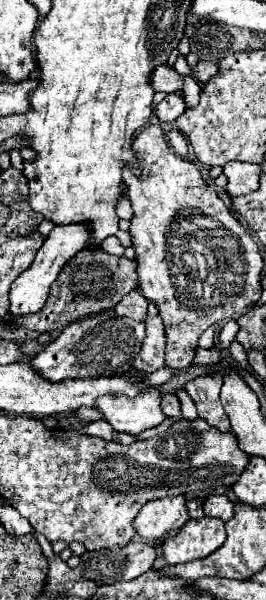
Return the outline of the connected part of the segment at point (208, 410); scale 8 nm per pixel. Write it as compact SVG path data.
M207 366L207 370L203 374L199 374L197 378L193 378L185 384L185 390L191 396L191 400L195 402L199 418L207 420L211 426L225 432L231 426L229 426L229 418L225 416L225 410L219 402L221 384L223 384L221 374L215 368Z

